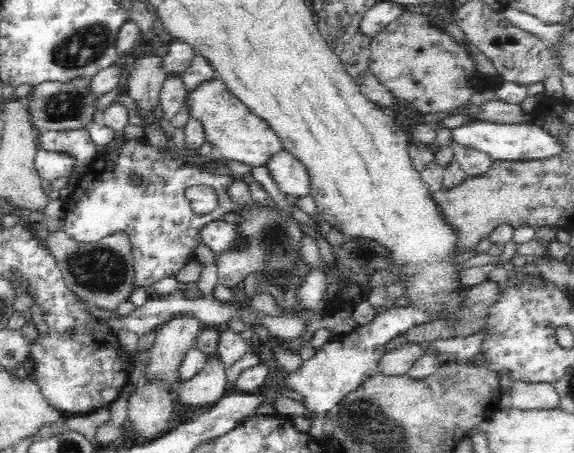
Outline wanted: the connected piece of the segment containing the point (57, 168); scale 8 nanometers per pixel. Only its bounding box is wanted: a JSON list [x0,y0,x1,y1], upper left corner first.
[34,148,79,184]

